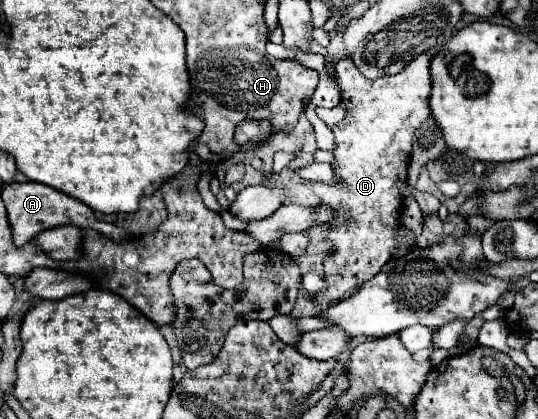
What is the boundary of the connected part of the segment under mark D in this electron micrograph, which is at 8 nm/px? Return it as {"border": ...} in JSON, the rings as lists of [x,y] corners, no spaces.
{"border":[[[439,46],[427,50],[427,54],[419,54],[399,74],[379,80],[363,78],[349,56],[337,62],[341,104],[347,110],[345,118],[333,128],[335,162],[331,166],[337,182],[309,182],[309,188],[319,196],[321,204],[335,210],[335,226],[325,232],[325,242],[335,248],[323,262],[323,282],[327,288],[315,297],[320,305],[328,306],[340,300],[351,288],[373,278],[393,256],[399,240],[411,246],[415,244],[415,234],[399,224],[405,200],[401,190],[407,186],[413,134],[429,118],[429,58],[437,54],[437,50]]]}

